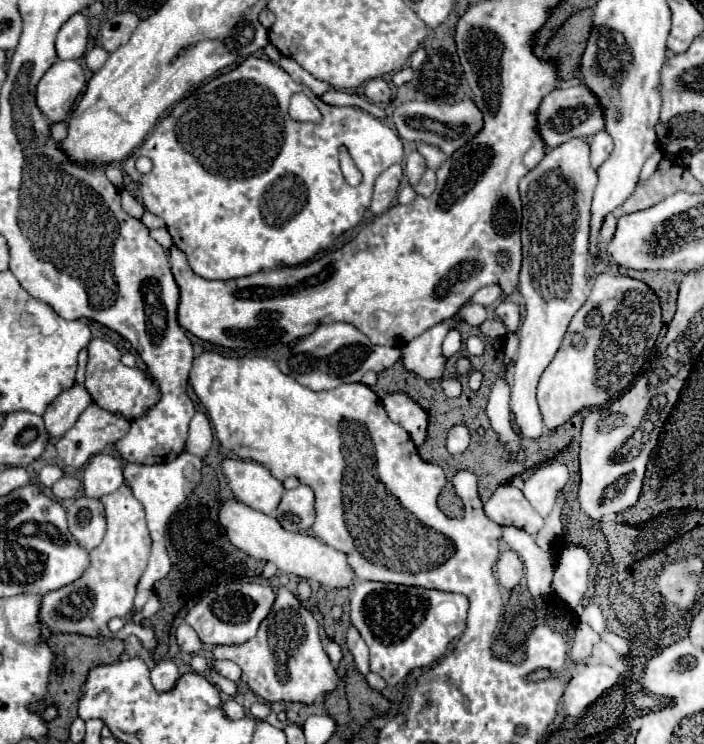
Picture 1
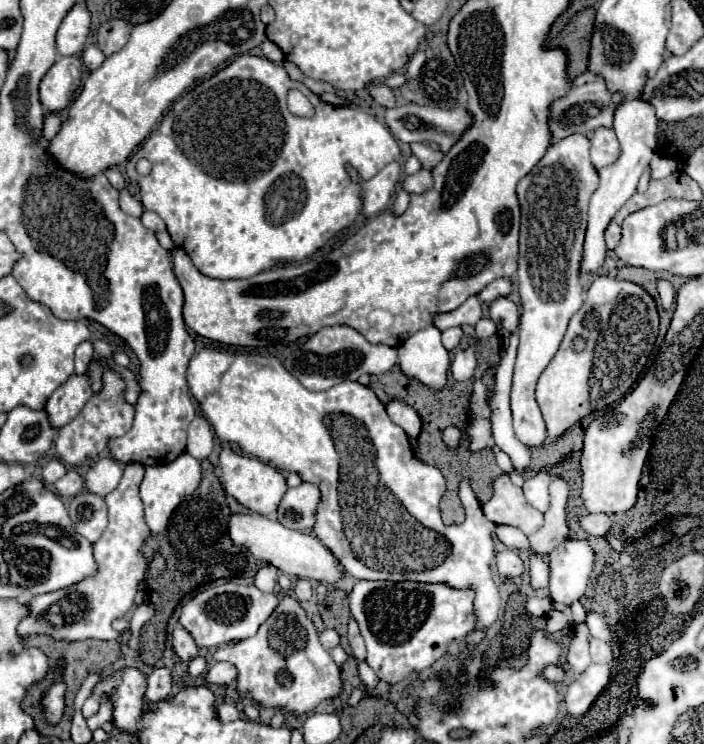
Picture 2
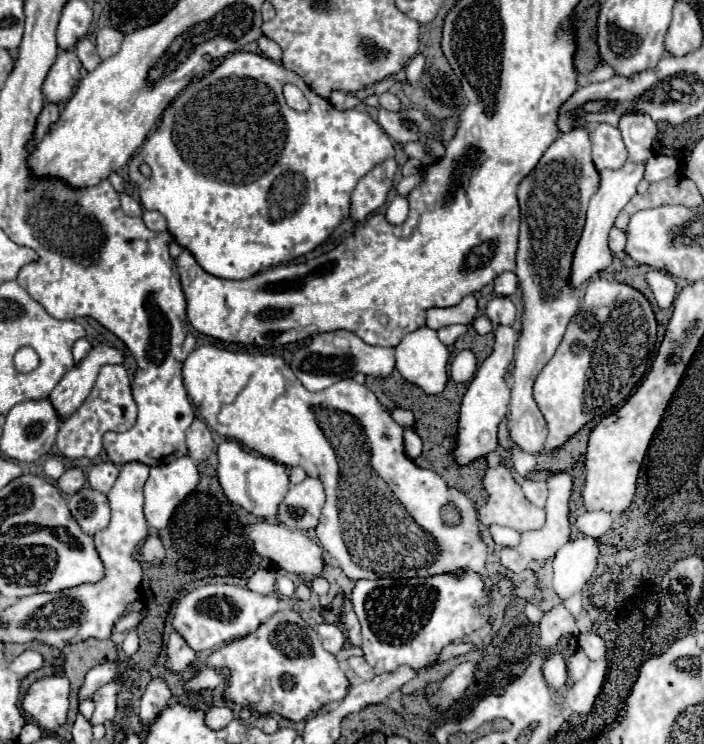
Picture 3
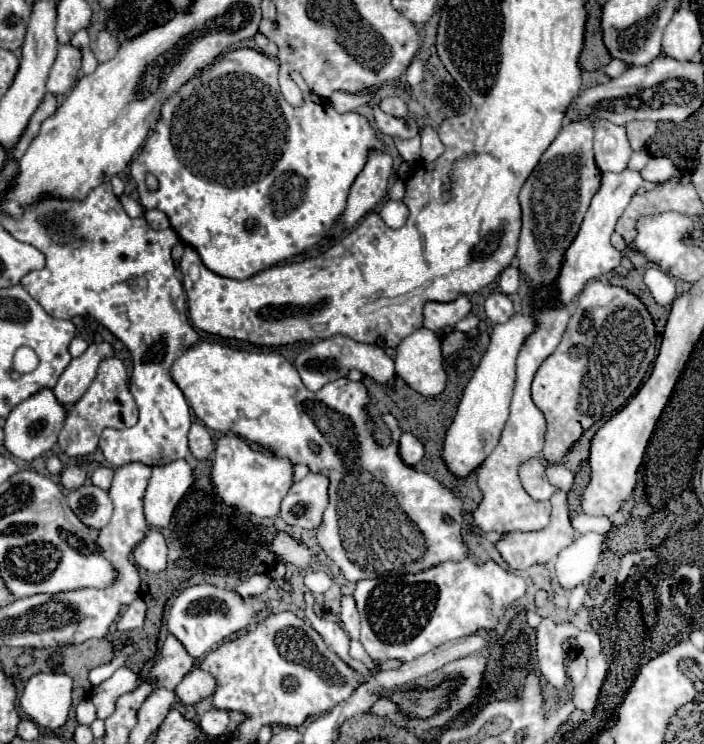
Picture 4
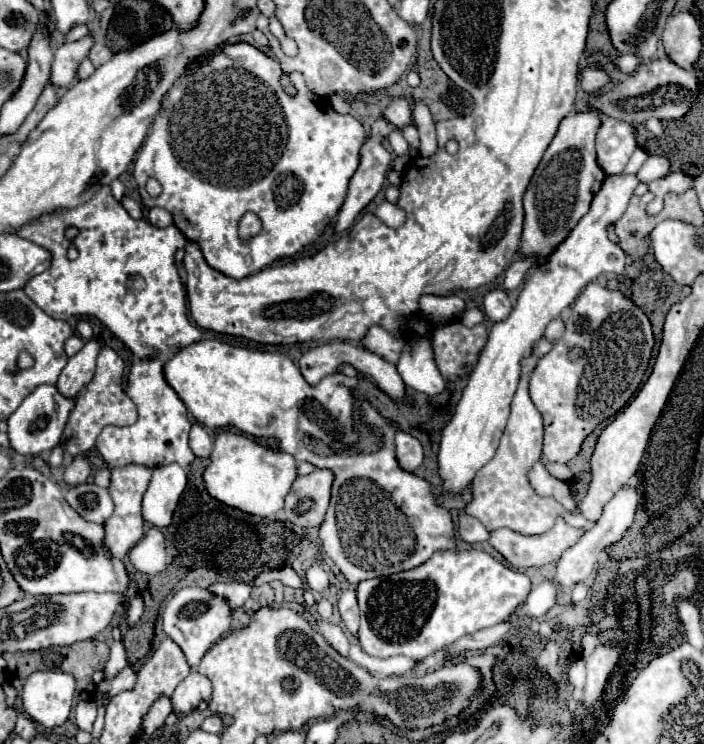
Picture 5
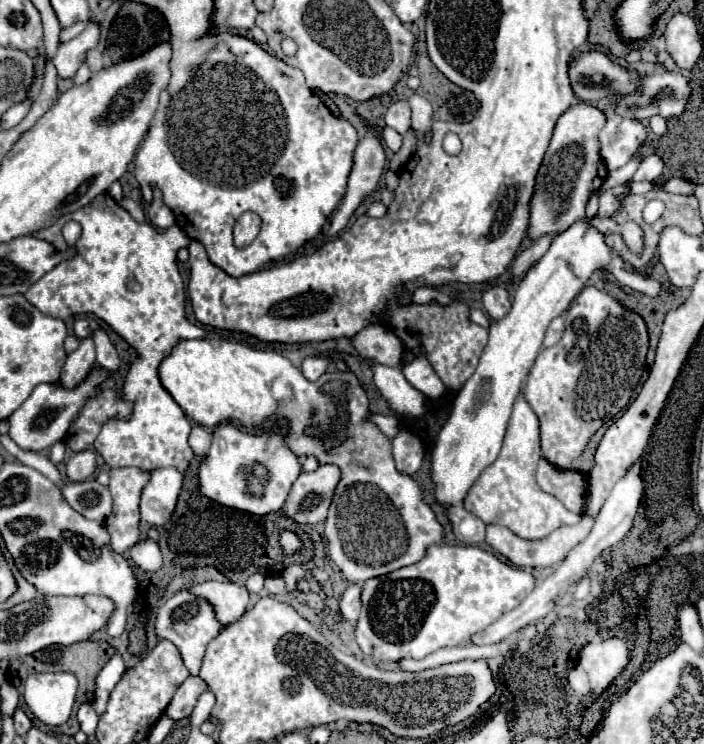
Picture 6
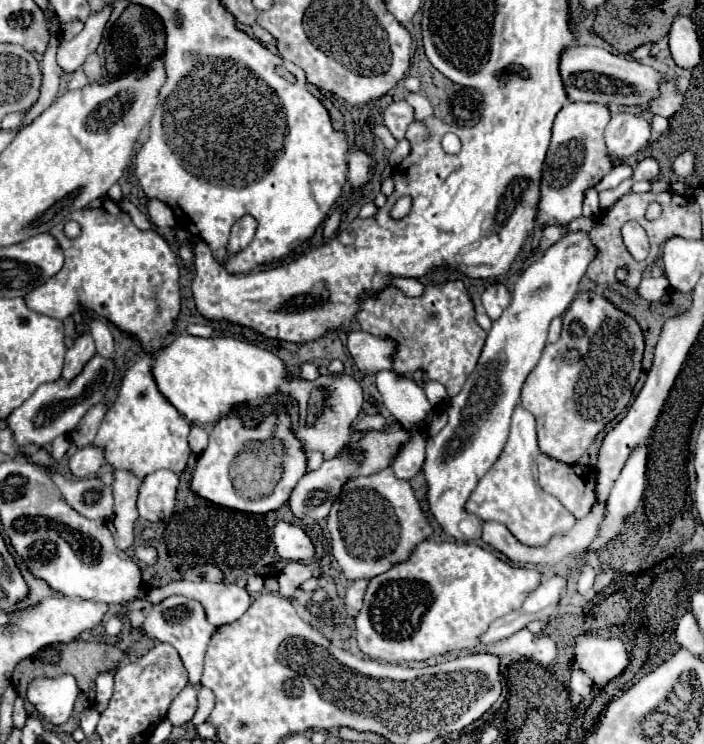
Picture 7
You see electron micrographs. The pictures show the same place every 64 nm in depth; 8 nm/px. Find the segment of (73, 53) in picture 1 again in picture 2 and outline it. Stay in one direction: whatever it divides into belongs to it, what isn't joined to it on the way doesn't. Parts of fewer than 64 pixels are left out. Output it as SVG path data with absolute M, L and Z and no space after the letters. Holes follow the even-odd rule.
M76 4L72 12L64 18L64 24L60 24L56 34L56 48L62 56L78 56L84 50L86 38L90 32L90 12L84 8L84 4Z

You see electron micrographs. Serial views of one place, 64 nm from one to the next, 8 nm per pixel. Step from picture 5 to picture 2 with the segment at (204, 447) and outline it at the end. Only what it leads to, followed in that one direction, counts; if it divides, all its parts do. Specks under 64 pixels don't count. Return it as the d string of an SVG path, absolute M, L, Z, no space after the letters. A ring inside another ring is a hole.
M196 416L188 428L188 444L186 452L196 456L198 460L204 460L210 456L214 448L214 434L204 416Z

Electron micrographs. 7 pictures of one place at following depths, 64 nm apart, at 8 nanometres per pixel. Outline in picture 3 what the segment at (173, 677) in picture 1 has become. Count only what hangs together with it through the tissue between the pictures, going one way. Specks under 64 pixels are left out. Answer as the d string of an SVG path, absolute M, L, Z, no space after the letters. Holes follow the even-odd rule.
M152 678L140 700L140 722L144 726L152 724L152 720L168 706L170 696L172 694L170 694L170 688L164 682L164 678Z

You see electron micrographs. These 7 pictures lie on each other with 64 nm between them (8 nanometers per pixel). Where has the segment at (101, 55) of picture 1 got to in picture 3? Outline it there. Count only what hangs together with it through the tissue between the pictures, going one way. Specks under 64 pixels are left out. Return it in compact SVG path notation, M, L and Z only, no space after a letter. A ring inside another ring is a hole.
M88 38L78 40L78 44L76 44L76 54L78 54L82 66L84 66L88 72L92 72L92 70L100 64L100 56L98 56L98 52L96 52L96 46L94 46Z

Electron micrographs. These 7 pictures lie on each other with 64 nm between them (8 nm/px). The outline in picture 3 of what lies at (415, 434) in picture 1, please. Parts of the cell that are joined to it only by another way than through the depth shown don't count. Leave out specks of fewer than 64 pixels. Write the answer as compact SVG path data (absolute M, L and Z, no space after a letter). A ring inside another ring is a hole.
M396 406L396 408L390 412L390 416L392 416L402 428L408 428L408 430L414 428L414 414L412 414L410 410L404 410L404 408Z

